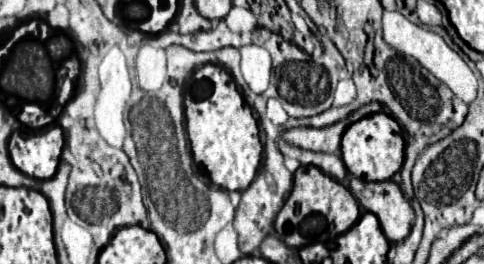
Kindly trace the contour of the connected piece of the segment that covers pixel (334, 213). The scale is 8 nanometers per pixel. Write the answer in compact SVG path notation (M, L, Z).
M298 167L294 173L294 187L288 195L284 207L276 215L274 229L288 247L304 247L310 243L328 243L348 231L360 217L360 209L352 193L324 175L318 167Z

